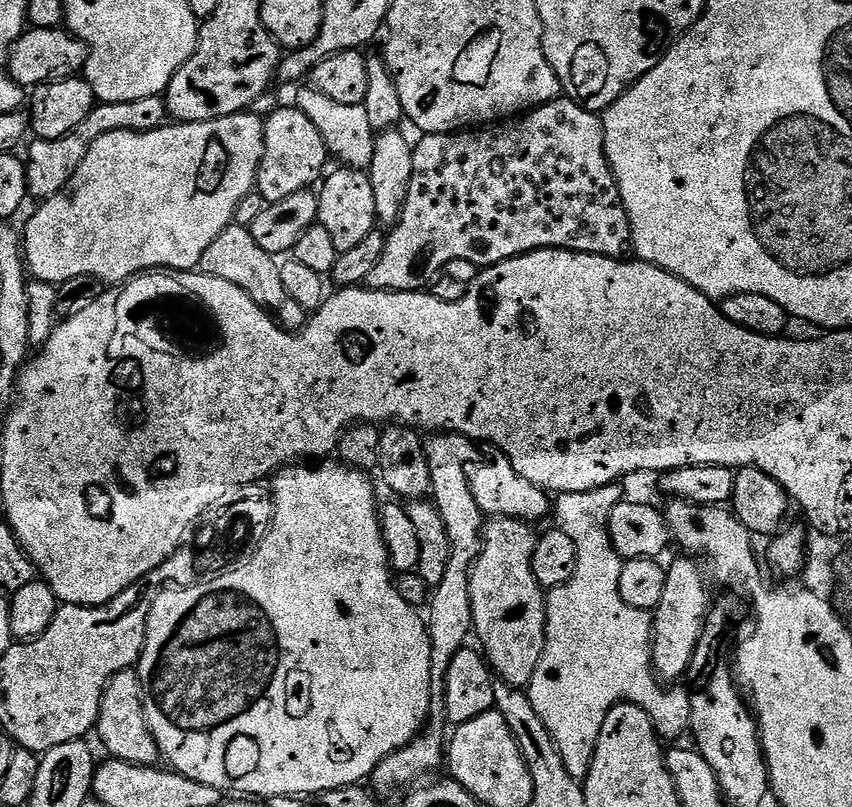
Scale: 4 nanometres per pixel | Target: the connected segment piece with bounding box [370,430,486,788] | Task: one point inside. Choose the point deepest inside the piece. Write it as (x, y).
(449, 614)

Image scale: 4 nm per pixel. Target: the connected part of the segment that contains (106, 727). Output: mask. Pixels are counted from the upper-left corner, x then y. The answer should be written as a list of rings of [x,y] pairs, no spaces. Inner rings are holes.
[[[135,667],[122,670],[108,679],[104,687],[102,702],[100,703],[100,717],[96,720],[96,728],[100,732],[100,740],[108,751],[109,757],[125,760],[131,764],[161,763],[160,748],[152,731],[148,729],[148,719],[144,716],[144,701],[140,691],[140,674]]]

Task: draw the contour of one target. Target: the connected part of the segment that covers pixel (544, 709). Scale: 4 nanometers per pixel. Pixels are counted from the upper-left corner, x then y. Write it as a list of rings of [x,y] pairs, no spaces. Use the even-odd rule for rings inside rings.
[[[617,482],[598,486],[594,490],[562,492],[555,497],[554,520],[556,516],[555,523],[574,541],[574,546],[578,549],[578,570],[574,570],[574,578],[570,578],[570,582],[547,593],[544,649],[534,670],[534,678],[526,689],[530,702],[534,702],[534,710],[538,710],[538,718],[546,722],[546,730],[550,730],[550,738],[554,738],[554,746],[558,746],[558,754],[562,754],[562,762],[566,762],[566,770],[581,782],[588,776],[598,734],[602,734],[602,722],[606,722],[606,714],[610,714],[614,705],[627,702],[642,706],[642,710],[650,714],[656,735],[665,741],[672,740],[668,742],[679,741],[676,740],[679,736],[687,737],[692,726],[691,695],[685,689],[683,692],[680,686],[665,687],[654,671],[653,613],[630,606],[620,593],[624,561],[620,559],[618,550],[614,550],[608,527],[610,514],[614,514],[614,506],[618,506],[626,498],[624,486]]]

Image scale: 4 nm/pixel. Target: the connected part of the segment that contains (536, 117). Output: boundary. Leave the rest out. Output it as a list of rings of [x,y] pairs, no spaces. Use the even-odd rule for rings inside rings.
[[[557,98],[540,108],[533,108],[523,118],[513,119],[503,126],[484,126],[479,130],[461,130],[459,132],[437,132],[424,134],[415,141],[412,149],[414,170],[410,174],[408,193],[400,219],[387,233],[382,258],[370,270],[367,287],[383,292],[423,292],[435,280],[436,275],[446,266],[446,262],[469,260],[477,266],[501,264],[504,260],[513,260],[515,256],[525,256],[528,252],[543,252],[546,248],[565,248],[568,252],[589,252],[595,256],[624,258],[629,255],[632,231],[618,190],[618,182],[612,173],[610,162],[606,158],[604,145],[604,121],[597,113],[583,108],[567,98]]]

